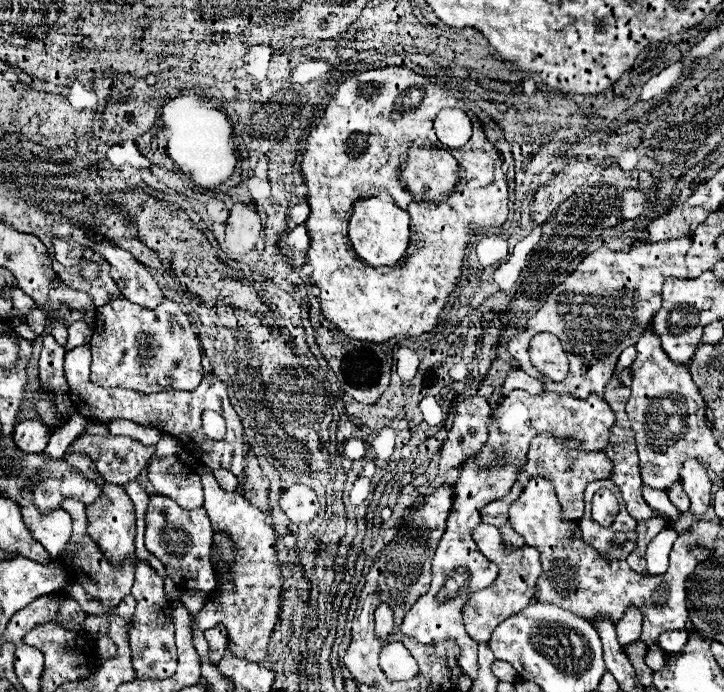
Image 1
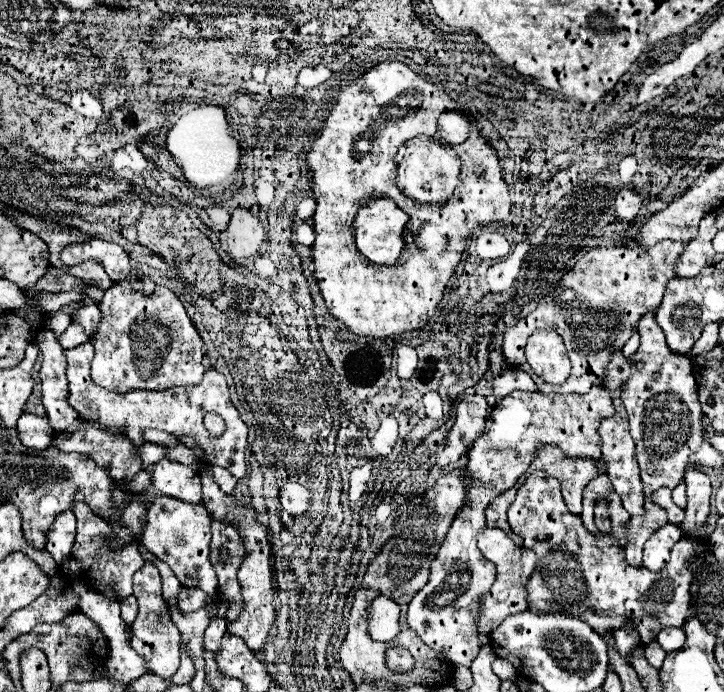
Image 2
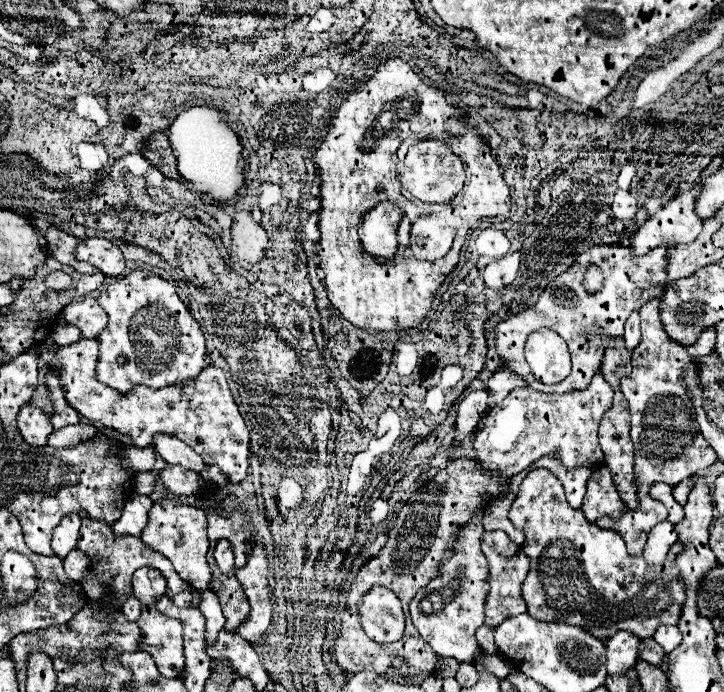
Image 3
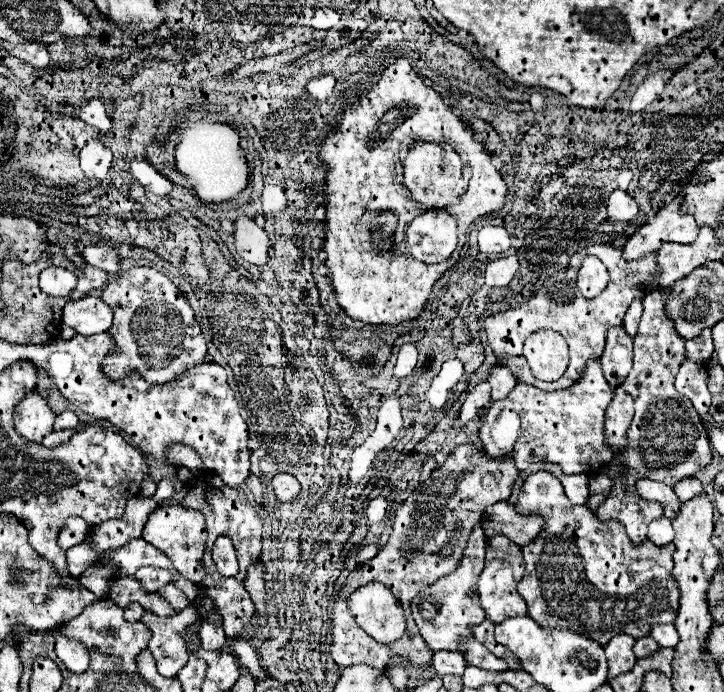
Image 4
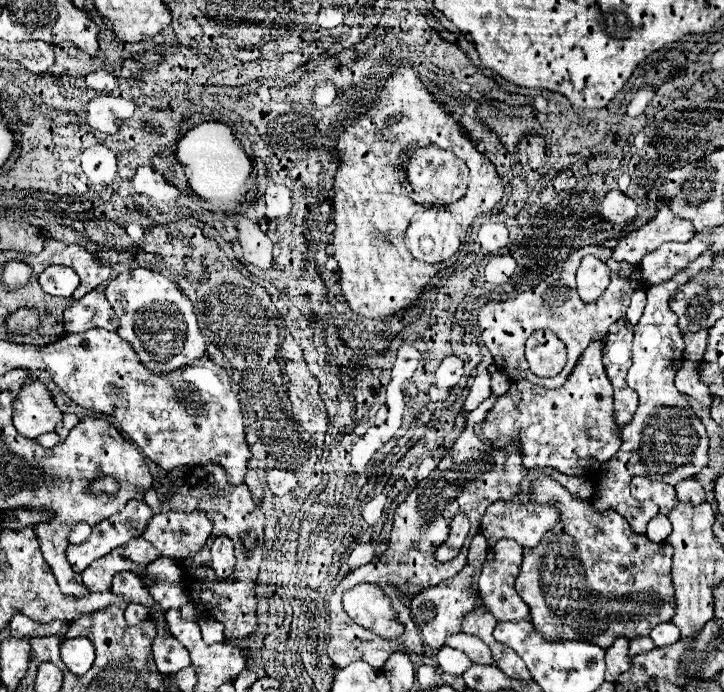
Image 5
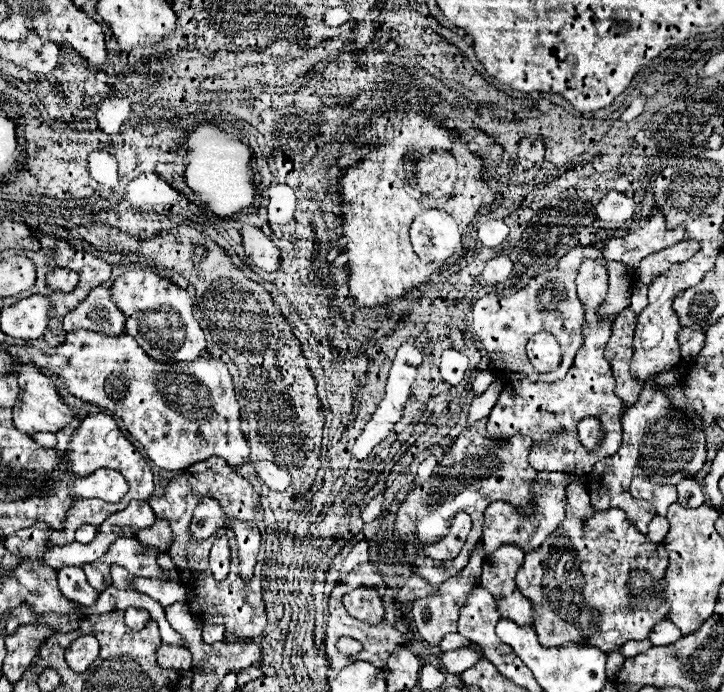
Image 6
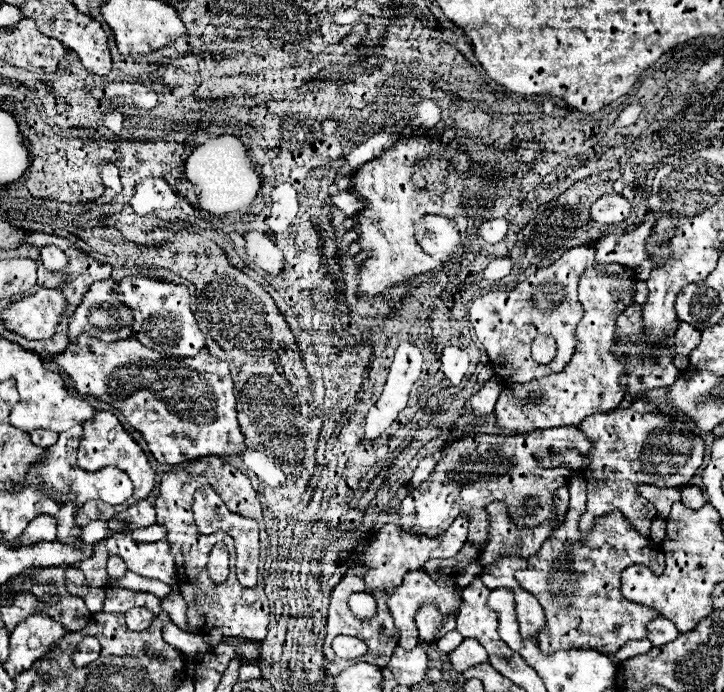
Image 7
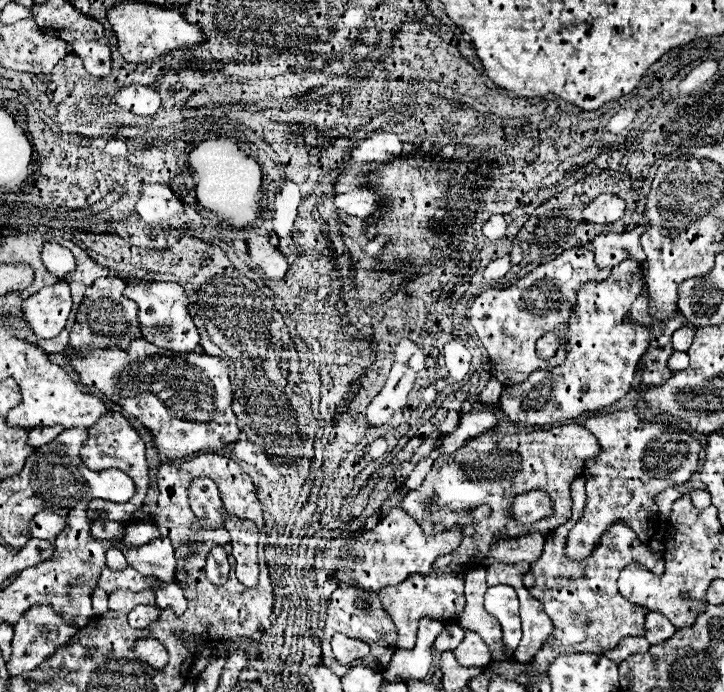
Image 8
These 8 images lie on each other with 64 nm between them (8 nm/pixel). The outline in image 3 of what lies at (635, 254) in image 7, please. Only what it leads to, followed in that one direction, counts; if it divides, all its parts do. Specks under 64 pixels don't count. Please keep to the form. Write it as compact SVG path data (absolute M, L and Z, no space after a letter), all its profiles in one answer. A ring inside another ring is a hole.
M698 186L690 192L678 194L662 210L650 216L632 238L632 254L644 256L662 244L693 242L702 229L702 221L695 212L696 194Z

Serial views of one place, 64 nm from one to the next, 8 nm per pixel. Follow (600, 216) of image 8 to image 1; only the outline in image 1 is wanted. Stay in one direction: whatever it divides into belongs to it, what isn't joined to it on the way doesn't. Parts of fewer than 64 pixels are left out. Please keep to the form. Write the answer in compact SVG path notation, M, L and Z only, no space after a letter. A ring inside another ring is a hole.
M636 188L626 190L619 199L620 210L625 220L632 220L638 218L638 216L642 216L644 204L646 204L646 198Z

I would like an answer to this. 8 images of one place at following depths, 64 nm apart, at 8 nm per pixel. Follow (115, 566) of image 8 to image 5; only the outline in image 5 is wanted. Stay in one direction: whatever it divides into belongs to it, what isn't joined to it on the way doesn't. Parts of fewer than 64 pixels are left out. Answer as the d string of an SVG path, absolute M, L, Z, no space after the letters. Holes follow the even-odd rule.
M128 572L114 574L112 592L114 592L114 594L124 594L124 596L130 598L132 602L140 602L140 604L144 604L144 606L152 606L152 596L144 590L142 580L140 580L136 574L128 574Z

